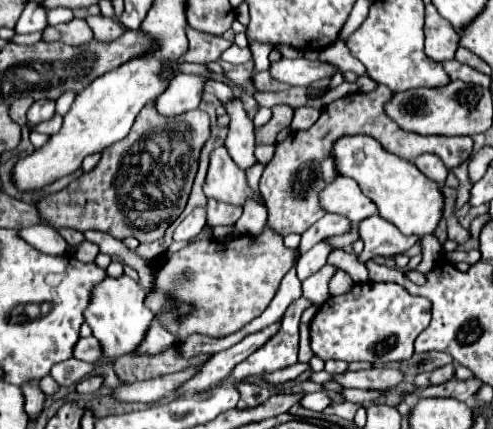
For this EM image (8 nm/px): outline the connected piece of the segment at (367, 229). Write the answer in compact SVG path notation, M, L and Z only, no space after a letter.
M371 215L371 217L363 219L359 223L359 233L365 243L363 253L358 255L359 261L363 263L375 255L391 257L397 253L405 253L411 245L415 245L419 241L419 237L407 237L407 235L399 233L399 229L395 229L395 225L391 225L389 221L385 221L379 215Z

